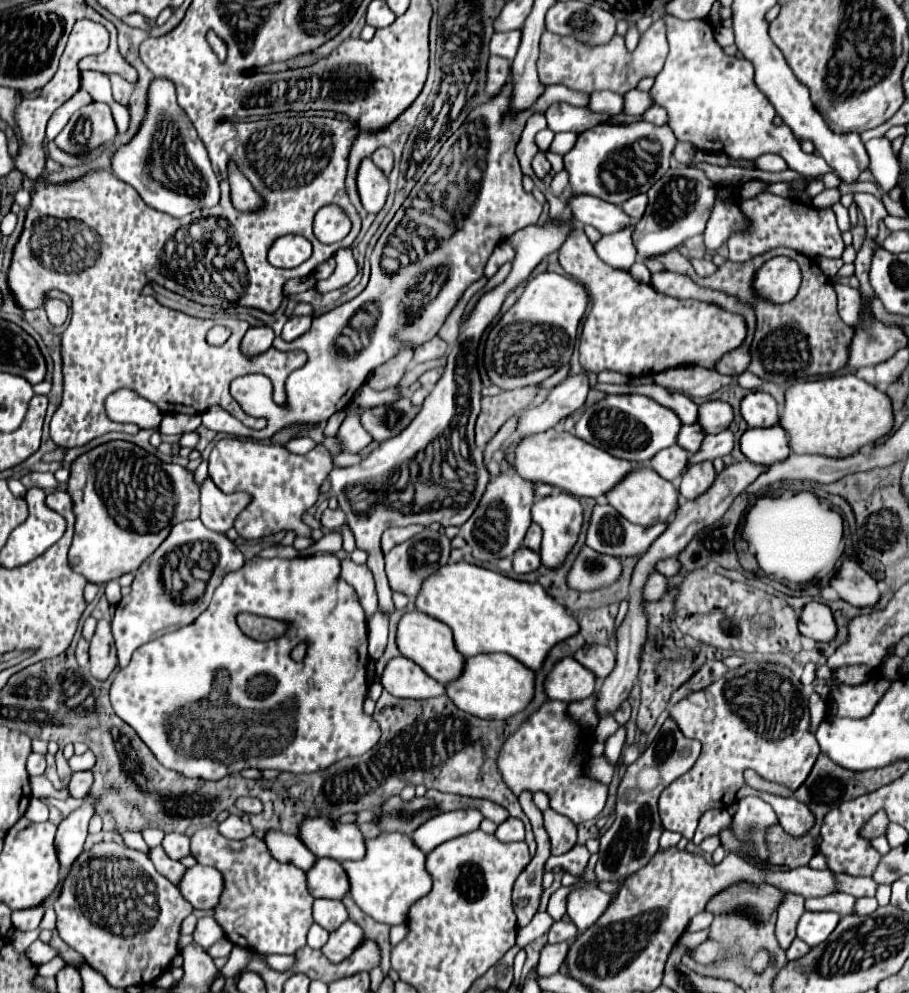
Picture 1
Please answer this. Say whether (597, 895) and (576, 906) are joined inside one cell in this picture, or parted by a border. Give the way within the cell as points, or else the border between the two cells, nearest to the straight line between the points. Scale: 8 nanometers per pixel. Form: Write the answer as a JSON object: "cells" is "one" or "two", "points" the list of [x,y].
{"cells":"one","points":[[586,896]]}

